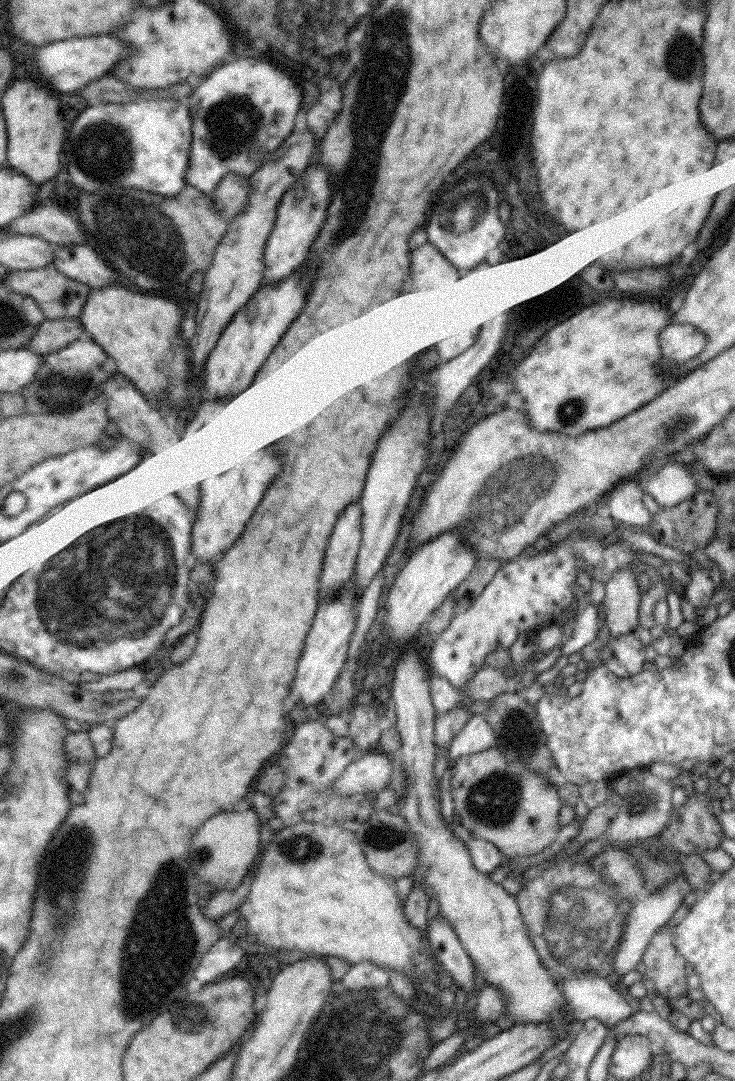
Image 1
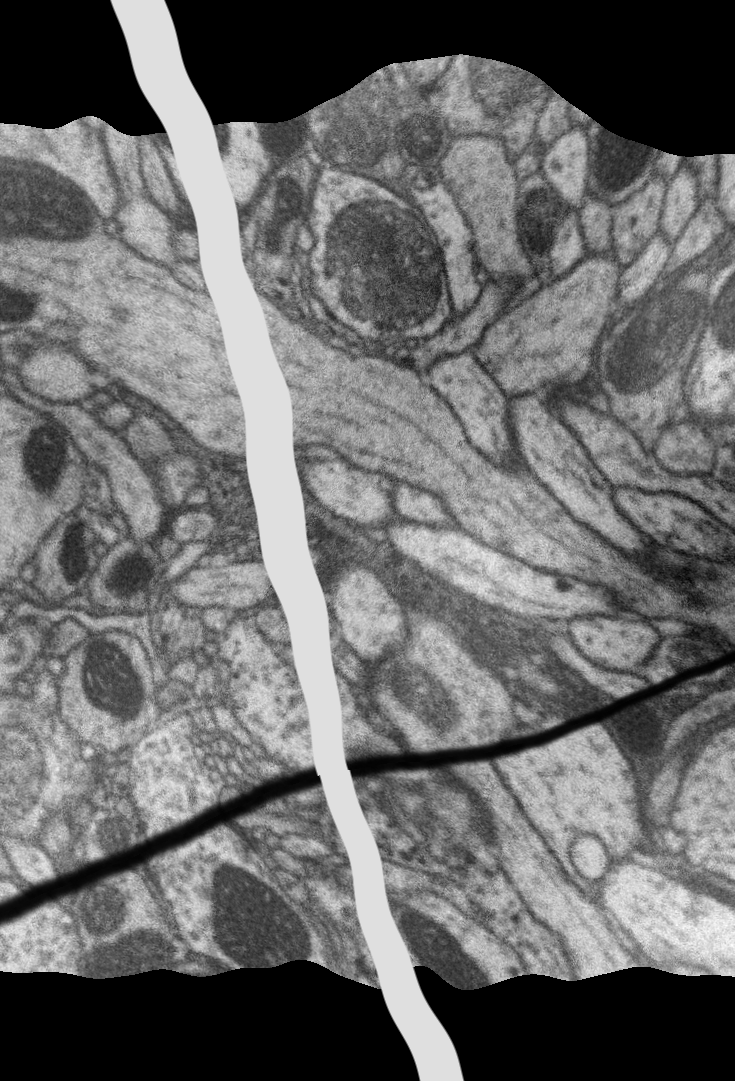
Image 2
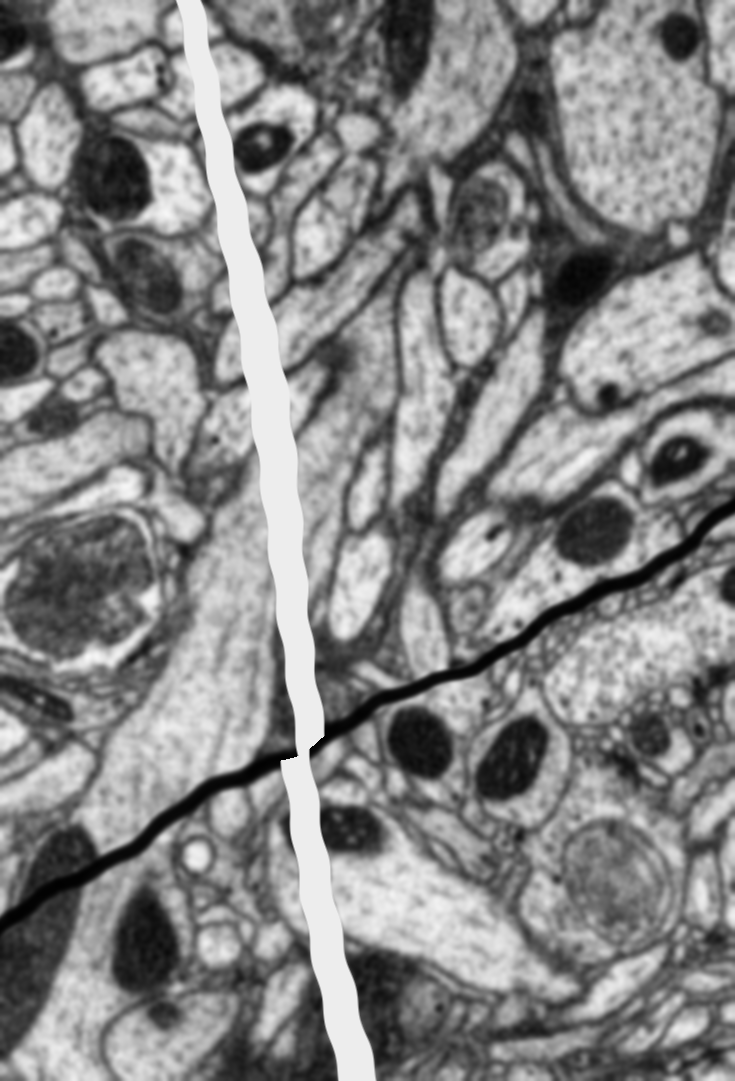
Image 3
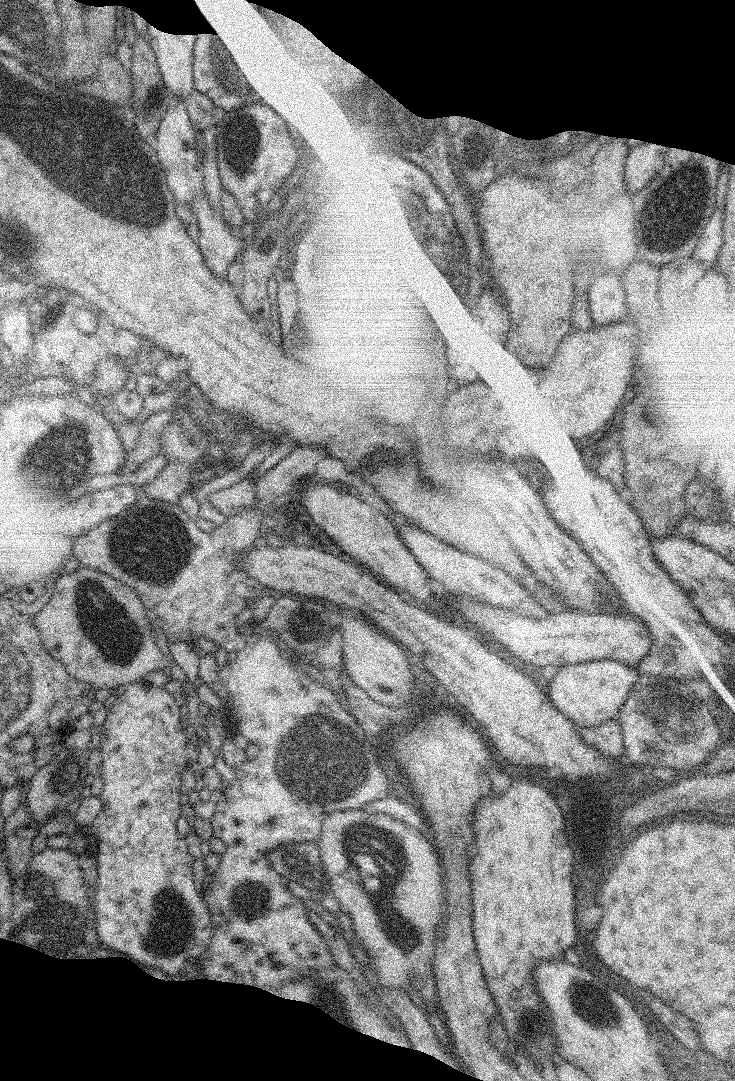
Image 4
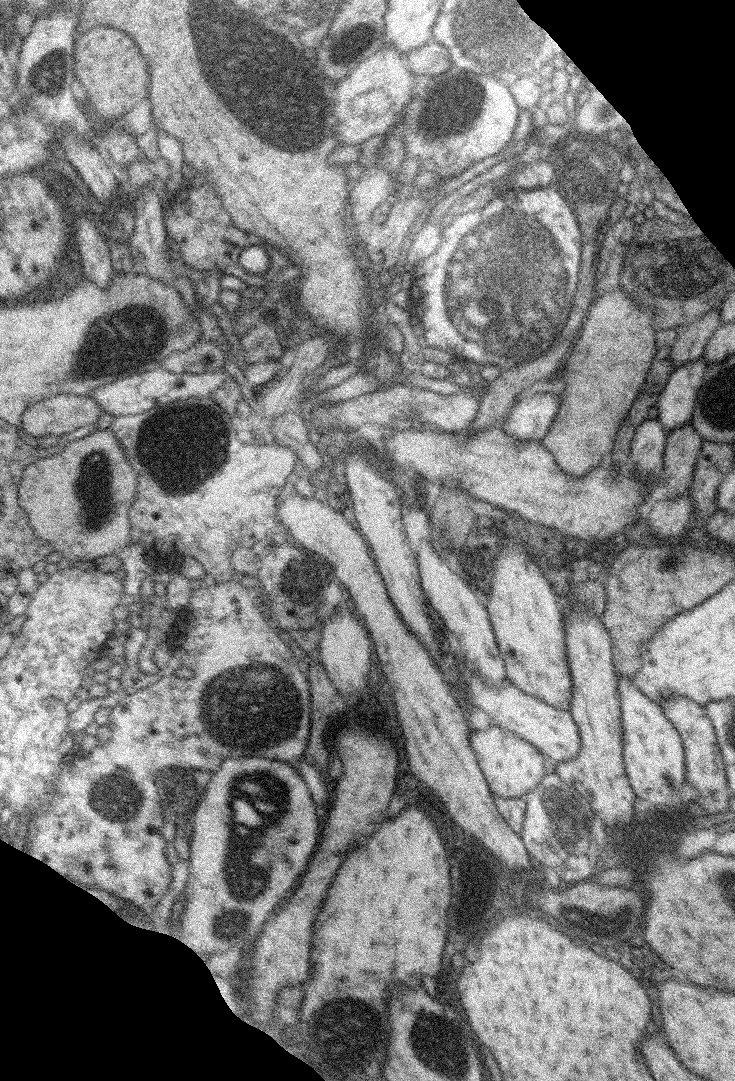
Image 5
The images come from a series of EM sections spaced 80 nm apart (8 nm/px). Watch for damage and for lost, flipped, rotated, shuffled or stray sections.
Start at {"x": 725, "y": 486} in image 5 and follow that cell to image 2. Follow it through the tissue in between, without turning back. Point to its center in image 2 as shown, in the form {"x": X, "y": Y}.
{"x": 678, "y": 205}

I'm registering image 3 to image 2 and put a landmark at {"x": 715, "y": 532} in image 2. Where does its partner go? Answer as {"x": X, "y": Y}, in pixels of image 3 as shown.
{"x": 326, "y": 197}

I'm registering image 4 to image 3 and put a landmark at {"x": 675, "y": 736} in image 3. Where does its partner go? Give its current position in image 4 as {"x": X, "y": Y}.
{"x": 57, "y": 792}

